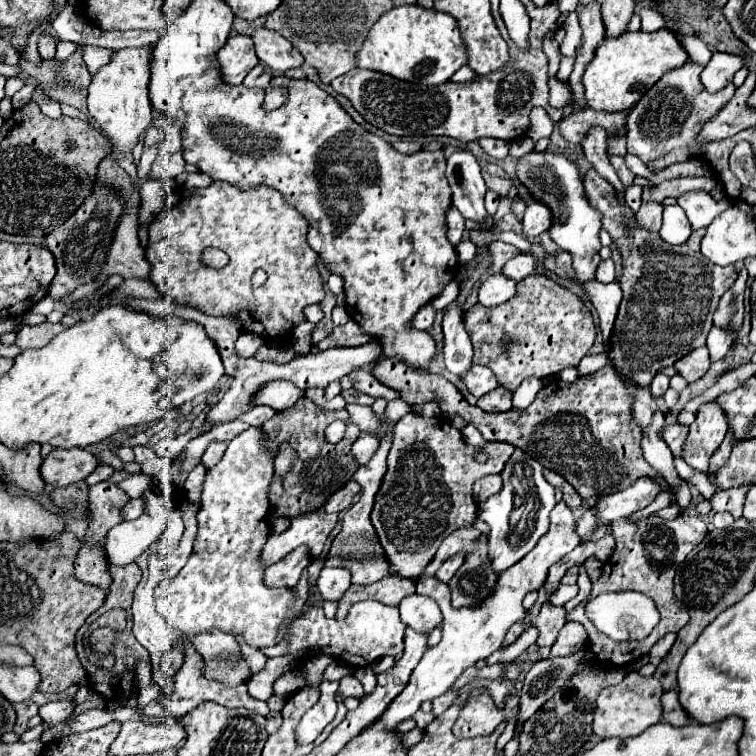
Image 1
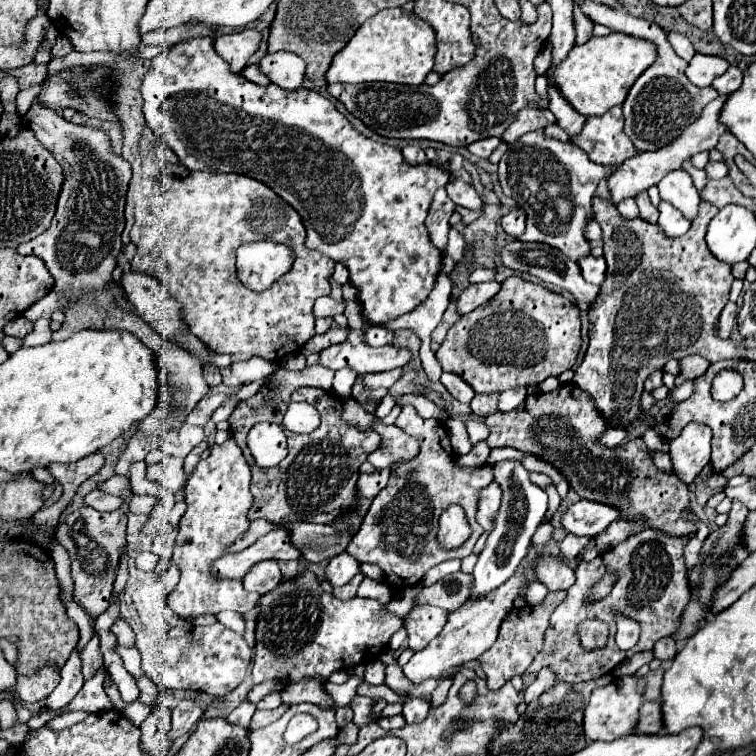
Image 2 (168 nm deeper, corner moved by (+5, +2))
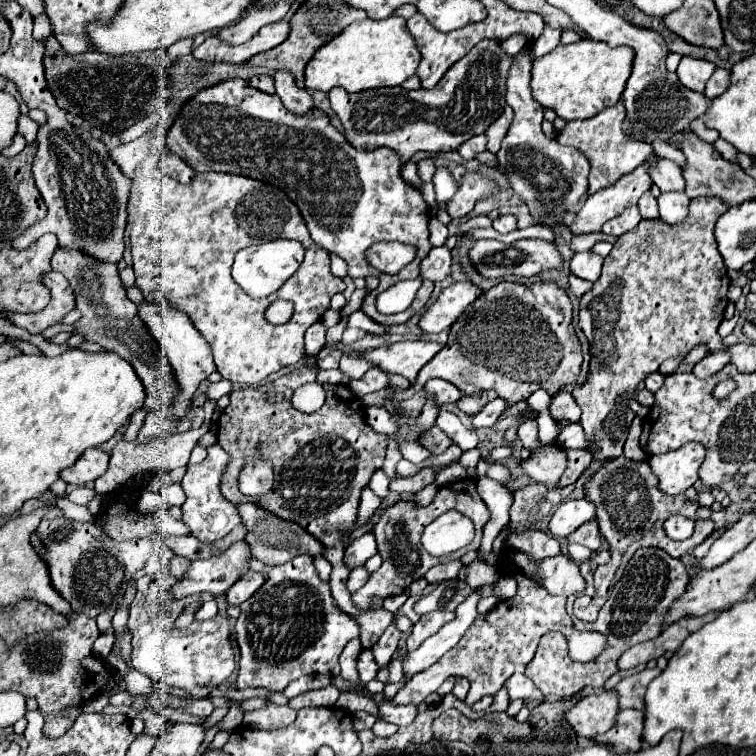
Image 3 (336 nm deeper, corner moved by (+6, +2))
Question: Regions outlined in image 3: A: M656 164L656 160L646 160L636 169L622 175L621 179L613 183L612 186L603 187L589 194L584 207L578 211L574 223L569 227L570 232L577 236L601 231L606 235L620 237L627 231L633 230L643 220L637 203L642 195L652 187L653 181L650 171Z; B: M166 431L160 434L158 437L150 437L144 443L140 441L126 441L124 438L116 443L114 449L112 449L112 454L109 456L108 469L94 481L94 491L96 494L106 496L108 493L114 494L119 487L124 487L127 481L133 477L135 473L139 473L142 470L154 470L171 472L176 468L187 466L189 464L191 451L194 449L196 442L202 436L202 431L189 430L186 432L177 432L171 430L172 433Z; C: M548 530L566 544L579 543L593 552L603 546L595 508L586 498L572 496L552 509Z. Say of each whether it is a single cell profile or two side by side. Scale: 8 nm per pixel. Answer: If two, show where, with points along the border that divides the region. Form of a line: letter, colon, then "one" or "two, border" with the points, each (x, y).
A: two, border (636, 205), (624, 208), (610, 218), (600, 228), (601, 230)
B: one
C: two, border (596, 520), (592, 519), (580, 525), (563, 540)

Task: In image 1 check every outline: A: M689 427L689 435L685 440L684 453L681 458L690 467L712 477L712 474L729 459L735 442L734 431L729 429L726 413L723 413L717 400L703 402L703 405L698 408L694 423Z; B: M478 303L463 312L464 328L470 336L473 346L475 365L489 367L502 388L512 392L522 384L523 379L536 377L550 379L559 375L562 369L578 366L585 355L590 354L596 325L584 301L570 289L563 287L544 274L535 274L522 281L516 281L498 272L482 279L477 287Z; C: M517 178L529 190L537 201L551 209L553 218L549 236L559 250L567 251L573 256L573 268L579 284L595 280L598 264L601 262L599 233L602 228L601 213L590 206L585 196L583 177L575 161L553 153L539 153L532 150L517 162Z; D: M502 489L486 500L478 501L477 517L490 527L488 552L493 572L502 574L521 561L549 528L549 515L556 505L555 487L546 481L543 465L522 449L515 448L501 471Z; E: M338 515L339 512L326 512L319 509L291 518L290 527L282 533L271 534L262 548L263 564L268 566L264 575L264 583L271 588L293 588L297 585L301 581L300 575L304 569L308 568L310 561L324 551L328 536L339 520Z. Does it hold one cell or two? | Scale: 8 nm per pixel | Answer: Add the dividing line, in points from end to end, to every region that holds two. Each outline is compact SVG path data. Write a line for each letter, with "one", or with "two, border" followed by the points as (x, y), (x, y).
A: two, border (729, 429), (718, 447), (709, 457), (707, 473)
B: two, border (519, 281), (515, 292), (508, 300), (495, 306), (486, 306), (479, 303)
C: one
D: one
E: two, border (313, 557), (309, 549), (302, 544), (268, 566)

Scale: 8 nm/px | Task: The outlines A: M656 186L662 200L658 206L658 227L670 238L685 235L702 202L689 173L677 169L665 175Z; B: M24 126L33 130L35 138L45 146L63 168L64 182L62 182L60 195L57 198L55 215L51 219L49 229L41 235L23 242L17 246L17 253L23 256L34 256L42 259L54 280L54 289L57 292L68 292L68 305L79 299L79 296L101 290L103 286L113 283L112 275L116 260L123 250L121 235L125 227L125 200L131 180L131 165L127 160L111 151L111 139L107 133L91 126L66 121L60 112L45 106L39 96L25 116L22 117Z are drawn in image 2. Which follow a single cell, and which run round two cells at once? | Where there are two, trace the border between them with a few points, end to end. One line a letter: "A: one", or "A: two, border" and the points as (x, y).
A: two, border (662, 201), (670, 202), (691, 220)
B: one

